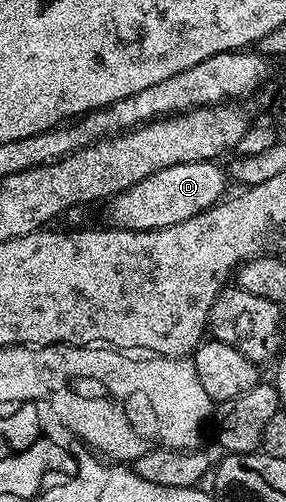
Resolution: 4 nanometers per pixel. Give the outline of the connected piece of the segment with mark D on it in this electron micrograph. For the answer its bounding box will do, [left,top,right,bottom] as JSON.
[106,161,228,230]

